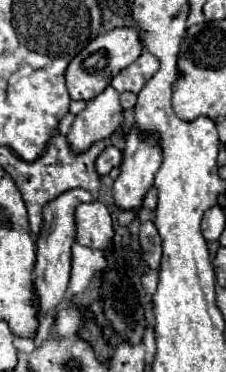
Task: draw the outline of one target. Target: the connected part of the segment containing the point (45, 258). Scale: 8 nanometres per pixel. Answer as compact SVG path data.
M70 189L50 201L44 207L44 227L38 237L38 253L34 265L34 285L36 295L40 299L40 315L56 319L58 307L66 297L68 279L70 279L70 257L72 257L72 243L76 241L76 225L74 225L74 209L80 203L90 203L94 197L86 189Z

